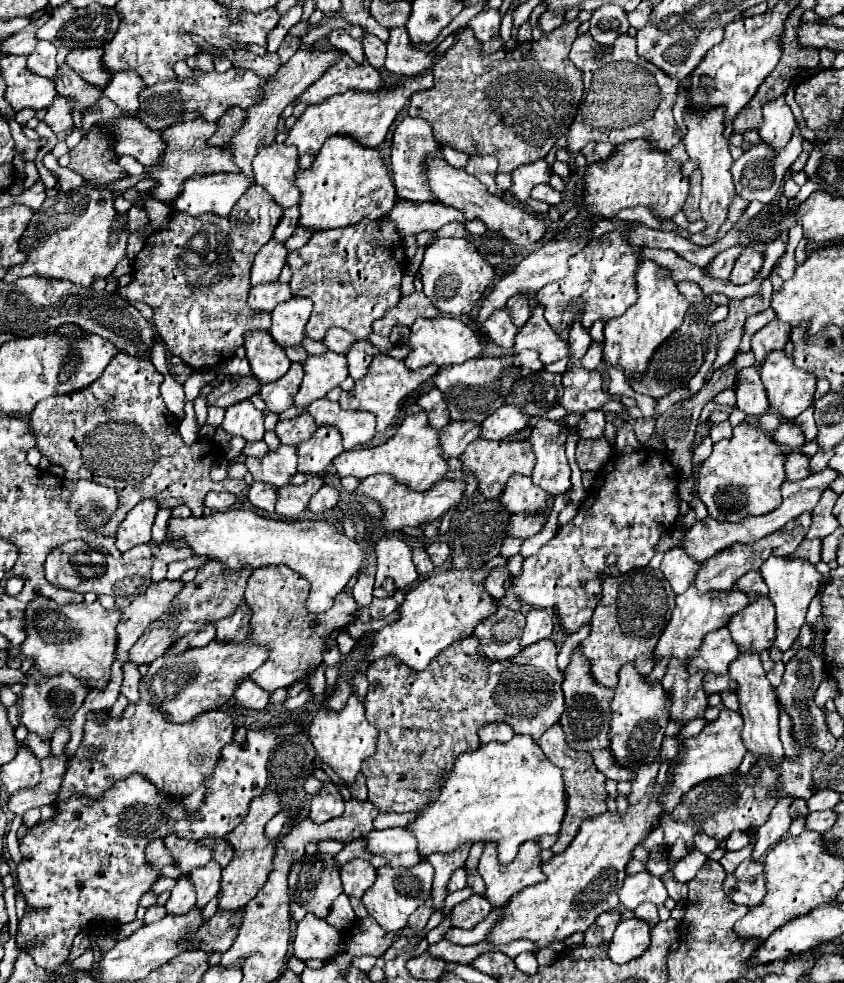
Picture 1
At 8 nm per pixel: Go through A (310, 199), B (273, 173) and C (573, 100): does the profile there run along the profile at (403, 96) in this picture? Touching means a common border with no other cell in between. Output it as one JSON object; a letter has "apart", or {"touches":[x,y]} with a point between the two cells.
{"A":{"touches":[348,137]},"B":{"touches":[293,146]},"C":{"touches":[424,90]}}

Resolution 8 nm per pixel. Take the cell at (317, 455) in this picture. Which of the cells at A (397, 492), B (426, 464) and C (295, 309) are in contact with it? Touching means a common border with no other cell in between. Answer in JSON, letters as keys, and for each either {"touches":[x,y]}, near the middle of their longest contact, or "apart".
{"A":"apart","B":{"touches":[337,456]},"C":"apart"}

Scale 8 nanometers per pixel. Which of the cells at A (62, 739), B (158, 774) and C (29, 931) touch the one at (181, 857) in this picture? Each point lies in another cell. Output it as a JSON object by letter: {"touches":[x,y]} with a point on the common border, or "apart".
{"A":"apart","B":"apart","C":{"touches":[181,836]}}

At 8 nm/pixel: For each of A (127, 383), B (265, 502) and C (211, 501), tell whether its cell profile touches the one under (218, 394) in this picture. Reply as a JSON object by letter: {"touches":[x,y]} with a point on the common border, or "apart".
{"A":"apart","B":"apart","C":"apart"}

